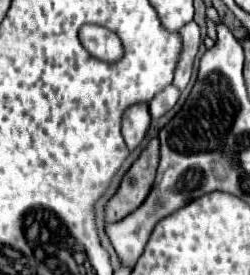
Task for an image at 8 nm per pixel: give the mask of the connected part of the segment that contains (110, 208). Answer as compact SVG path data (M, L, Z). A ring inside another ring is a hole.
M150 139L148 145L142 149L140 157L132 163L132 167L124 173L118 191L104 207L104 221L120 221L124 215L132 213L140 203L146 199L148 189L154 183L156 167L160 159L158 141Z

